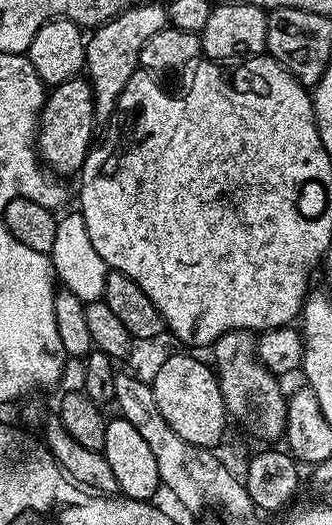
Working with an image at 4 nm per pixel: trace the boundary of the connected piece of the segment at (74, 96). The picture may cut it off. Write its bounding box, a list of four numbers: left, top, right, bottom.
[38,76,97,171]

